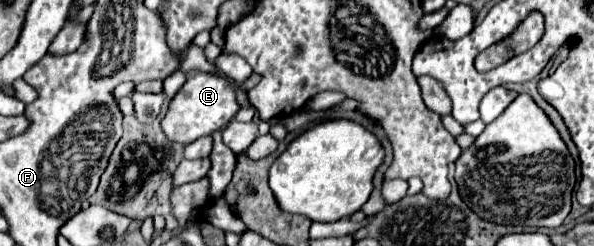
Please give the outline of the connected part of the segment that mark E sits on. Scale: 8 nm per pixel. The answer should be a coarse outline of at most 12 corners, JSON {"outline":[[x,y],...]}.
{"outline":[[193,73],[161,129],[189,145],[239,111],[221,75]]}

